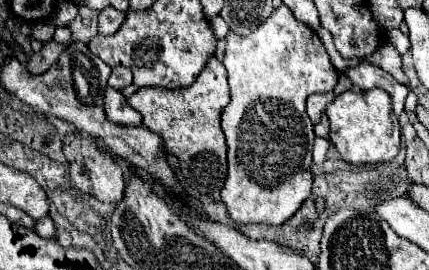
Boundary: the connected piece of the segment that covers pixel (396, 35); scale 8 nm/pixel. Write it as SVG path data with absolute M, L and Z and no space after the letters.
M392 29L392 31L388 33L388 39L390 39L390 43L396 47L396 51L398 51L400 55L404 55L404 53L410 49L410 39L408 39L400 29Z

